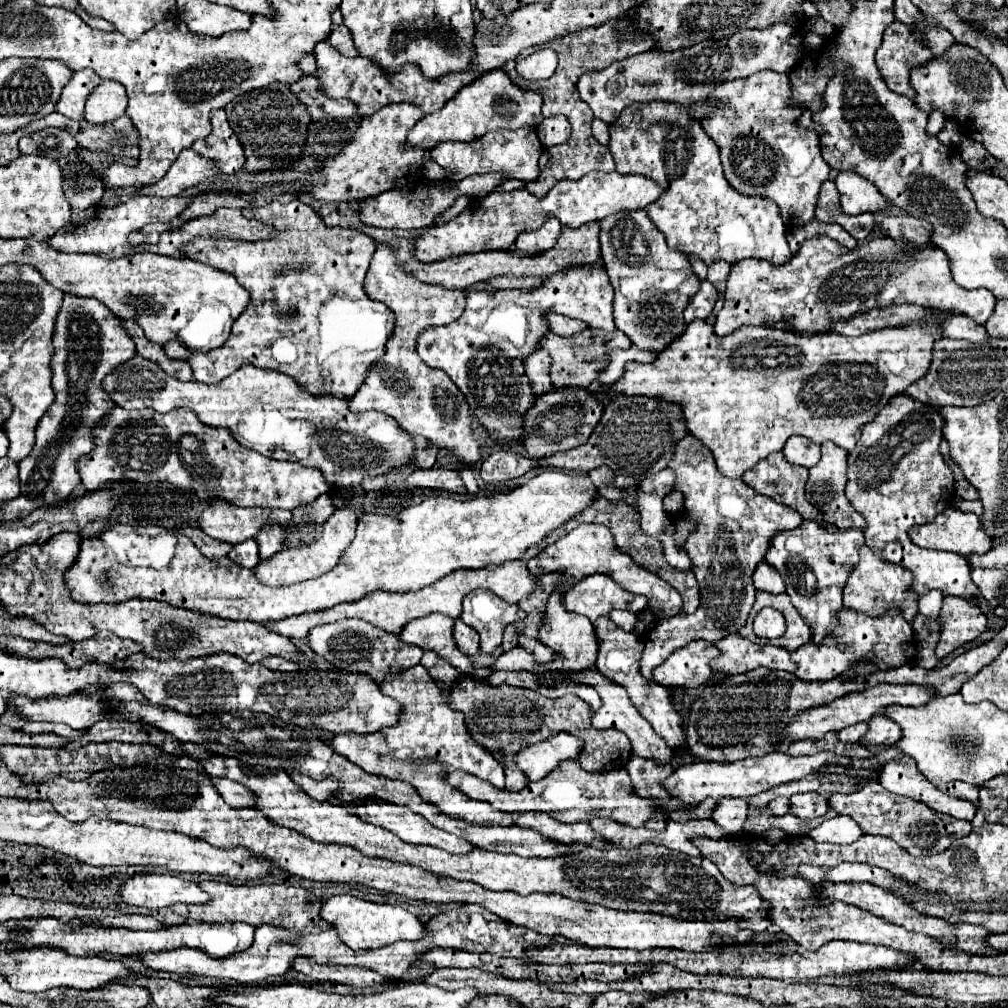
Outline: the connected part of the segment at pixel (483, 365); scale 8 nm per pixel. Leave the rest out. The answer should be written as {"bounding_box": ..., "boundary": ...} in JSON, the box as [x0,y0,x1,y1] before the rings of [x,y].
{"bounding_box":[417,266,615,442],"boundary":[[[579,266],[567,272],[557,272],[549,276],[549,282],[537,290],[469,290],[467,306],[459,320],[447,326],[431,326],[417,340],[417,352],[421,360],[425,360],[431,368],[439,368],[447,372],[447,376],[459,386],[465,394],[473,414],[479,422],[489,430],[491,438],[497,442],[513,442],[519,440],[521,434],[521,414],[529,408],[535,394],[529,390],[529,380],[525,378],[523,360],[533,354],[539,346],[535,344],[543,334],[543,312],[559,312],[569,318],[577,318],[587,322],[591,328],[615,330],[613,322],[613,288],[609,286],[609,278],[603,268],[595,266]]]}

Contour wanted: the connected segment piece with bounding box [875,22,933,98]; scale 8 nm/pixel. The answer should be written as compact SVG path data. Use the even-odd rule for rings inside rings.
M893 22L883 34L883 44L877 50L875 60L889 90L915 98L915 90L911 88L911 70L927 64L931 58L933 54L917 42L915 30L909 30L909 26L901 22Z

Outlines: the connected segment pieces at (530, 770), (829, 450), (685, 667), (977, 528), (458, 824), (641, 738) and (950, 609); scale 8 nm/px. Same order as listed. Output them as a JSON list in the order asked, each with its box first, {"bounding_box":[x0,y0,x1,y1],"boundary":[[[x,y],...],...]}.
[{"bounding_box":[517,734,583,782],"boundary":[[[557,734],[545,742],[539,742],[521,750],[521,754],[517,754],[517,764],[527,774],[527,778],[535,782],[543,774],[549,774],[549,770],[553,770],[553,766],[557,766],[561,760],[565,758],[577,760],[581,746],[583,742],[577,740],[575,736]]]},{"bounding_box":[807,442,865,528],"boundary":[[[833,442],[821,444],[821,460],[813,468],[809,468],[809,480],[807,480],[807,500],[817,506],[823,514],[823,520],[835,528],[863,528],[865,520],[861,520],[861,514],[853,510],[849,500],[845,498],[845,468],[847,468],[847,452],[835,446]]]},{"bounding_box":[655,640,721,690],"boundary":[[[693,640],[687,646],[675,650],[661,666],[655,668],[655,682],[663,686],[685,686],[699,690],[715,678],[715,670],[709,666],[713,658],[719,658],[721,650],[707,640]]]},{"bounding_box":[911,506,993,556],"boundary":[[[953,506],[939,512],[933,522],[923,524],[923,526],[915,526],[911,530],[911,538],[921,548],[947,550],[947,552],[955,552],[955,554],[961,554],[961,556],[967,556],[967,554],[973,554],[973,552],[985,554],[993,548],[993,538],[985,532],[979,516],[973,514],[973,512],[961,512],[959,508],[953,508]]]},{"bounding_box":[427,806,569,858],"boundary":[[[429,806],[429,814],[427,814],[427,820],[441,828],[441,830],[449,830],[451,834],[457,834],[469,842],[473,842],[473,846],[481,846],[483,850],[493,850],[493,852],[511,852],[511,854],[517,854],[517,856],[527,856],[527,858],[553,858],[553,856],[563,856],[563,854],[569,854],[569,848],[563,846],[563,844],[555,844],[553,840],[547,840],[543,838],[541,834],[537,832],[531,832],[531,830],[521,830],[519,826],[473,826],[469,822],[461,822],[461,820],[453,820],[445,814],[441,814],[435,806]]]},{"bounding_box":[573,668,673,764],"boundary":[[[589,668],[587,672],[575,672],[573,678],[577,678],[579,682],[583,684],[593,684],[595,690],[599,692],[601,700],[603,700],[603,706],[595,712],[591,724],[595,728],[617,728],[621,732],[625,732],[631,740],[631,748],[633,748],[633,754],[641,756],[641,758],[647,758],[647,760],[653,760],[655,764],[669,764],[673,760],[673,748],[667,746],[667,742],[653,730],[653,726],[637,712],[637,708],[631,704],[629,700],[629,694],[623,686],[617,686],[615,682],[609,682],[605,678],[601,678],[601,674],[597,674],[595,668]]]},{"bounding_box":[935,596,987,658],"boundary":[[[947,596],[941,616],[945,626],[941,630],[941,640],[935,648],[937,658],[943,658],[965,642],[975,640],[979,634],[985,632],[987,626],[987,618],[981,614],[981,610],[977,610],[977,606],[965,602],[963,598]]]}]

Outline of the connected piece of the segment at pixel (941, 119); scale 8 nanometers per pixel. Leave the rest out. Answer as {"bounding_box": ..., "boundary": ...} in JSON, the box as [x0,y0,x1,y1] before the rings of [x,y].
{"bounding_box":[927,110,945,136],"boundary":[[[933,110],[929,114],[929,122],[927,122],[927,134],[929,136],[937,136],[945,126],[945,116],[941,110]]]}

